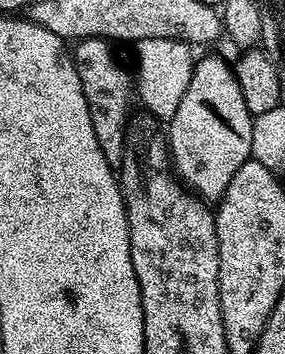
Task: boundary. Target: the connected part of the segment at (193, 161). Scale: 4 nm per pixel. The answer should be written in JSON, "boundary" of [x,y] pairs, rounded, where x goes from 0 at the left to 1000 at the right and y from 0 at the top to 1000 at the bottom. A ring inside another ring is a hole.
{"boundary":[[[702,155],[684,172],[684,195],[656,234],[656,251],[642,274],[628,280],[628,297],[611,322],[604,322],[593,347],[579,362],[579,393],[586,415],[600,435],[600,469],[614,477],[618,497],[642,511],[653,528],[667,531],[688,554],[730,568],[765,568],[768,556],[789,548],[789,537],[804,525],[804,514],[818,514],[818,492],[832,492],[832,480],[846,480],[846,469],[860,469],[860,458],[884,449],[881,415],[888,412],[888,356],[895,353],[881,316],[860,299],[860,277],[846,266],[846,243],[825,218],[825,195],[807,178],[793,181],[768,158],[709,158]]]}

